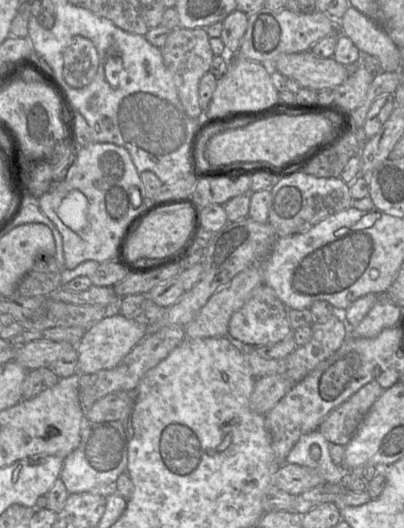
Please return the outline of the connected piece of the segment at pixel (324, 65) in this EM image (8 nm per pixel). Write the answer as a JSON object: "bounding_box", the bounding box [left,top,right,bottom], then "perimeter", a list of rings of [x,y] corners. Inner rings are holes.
{"bounding_box":[271,50,349,91],"perimeter":[[[310,50],[280,55],[271,69],[277,70],[287,79],[297,81],[302,87],[316,91],[337,88],[349,77],[346,66],[333,57],[319,57]]]}

